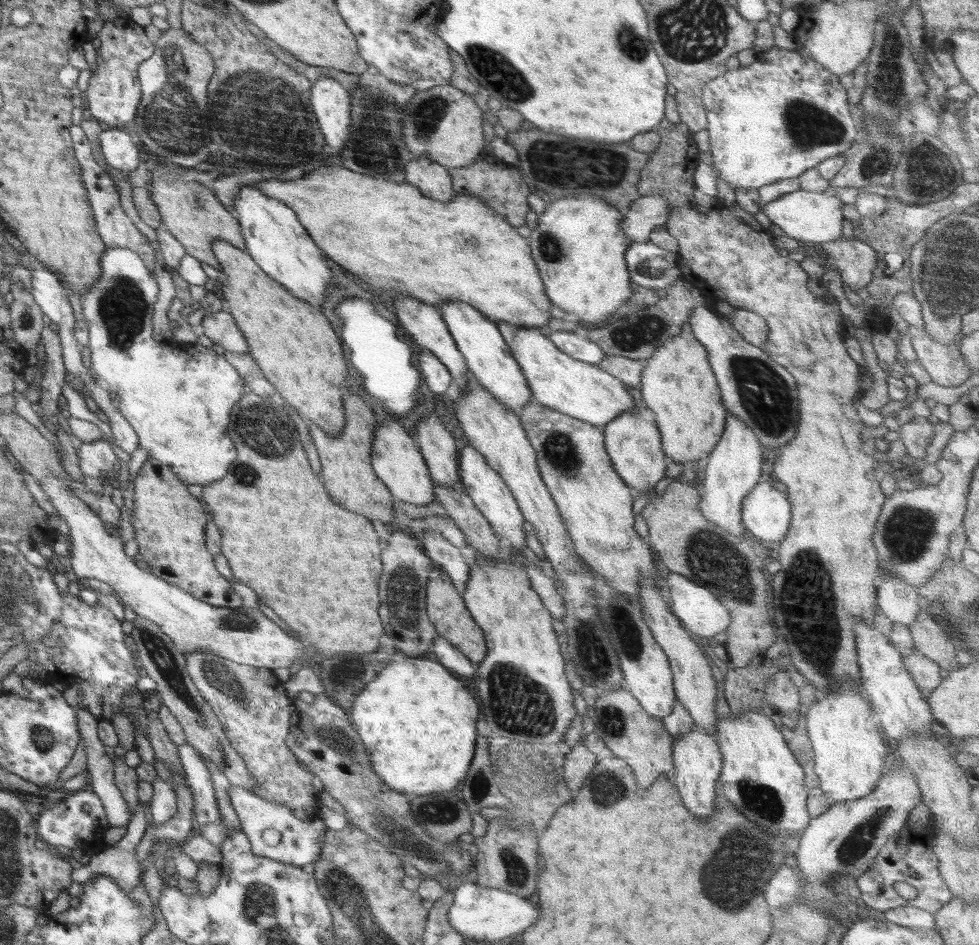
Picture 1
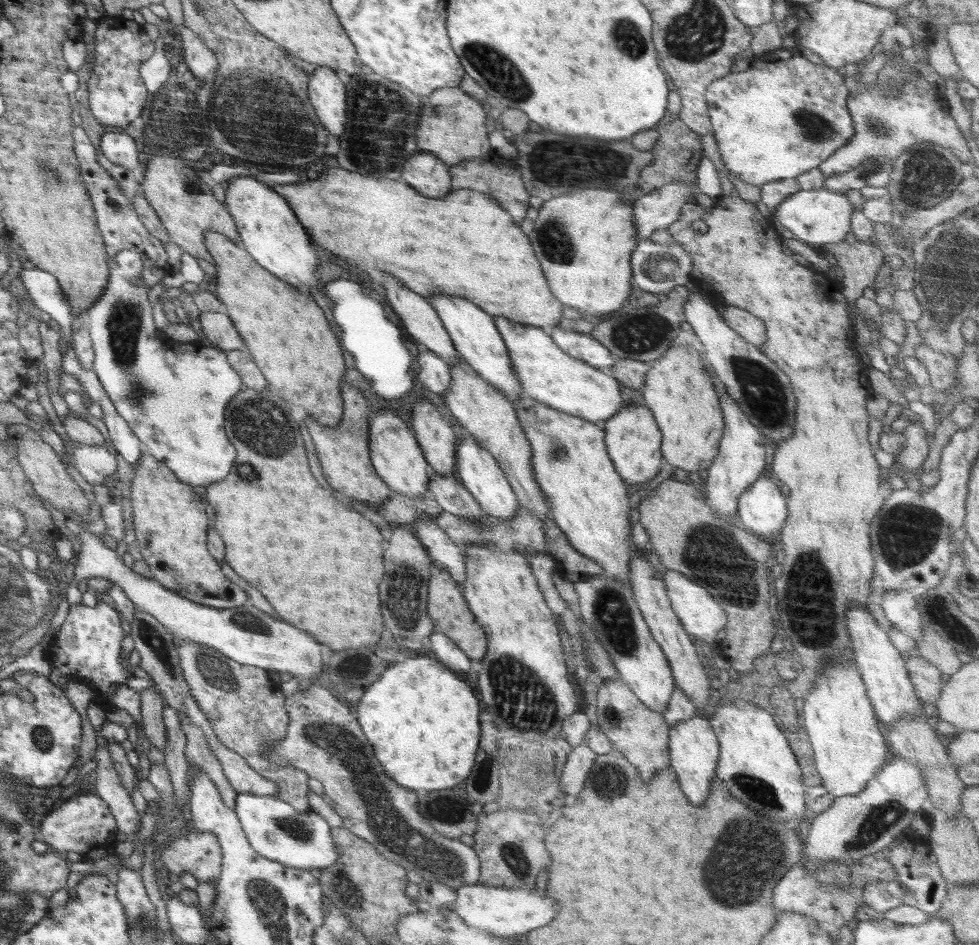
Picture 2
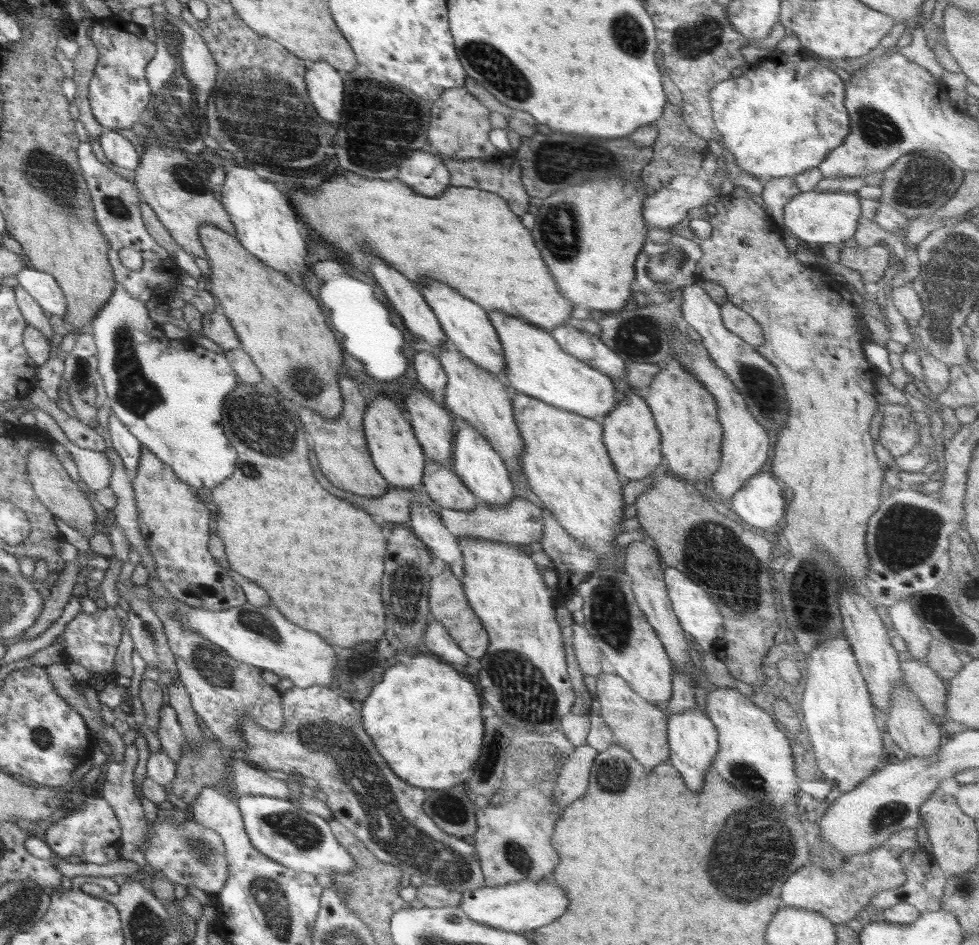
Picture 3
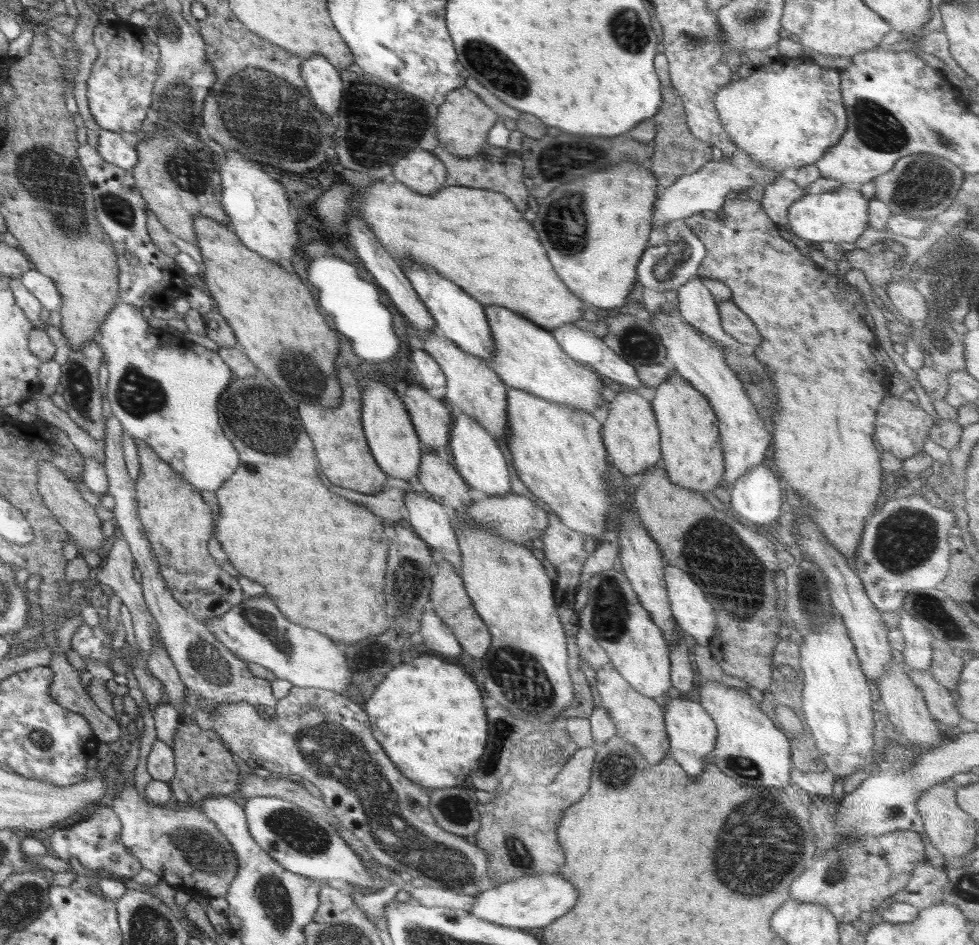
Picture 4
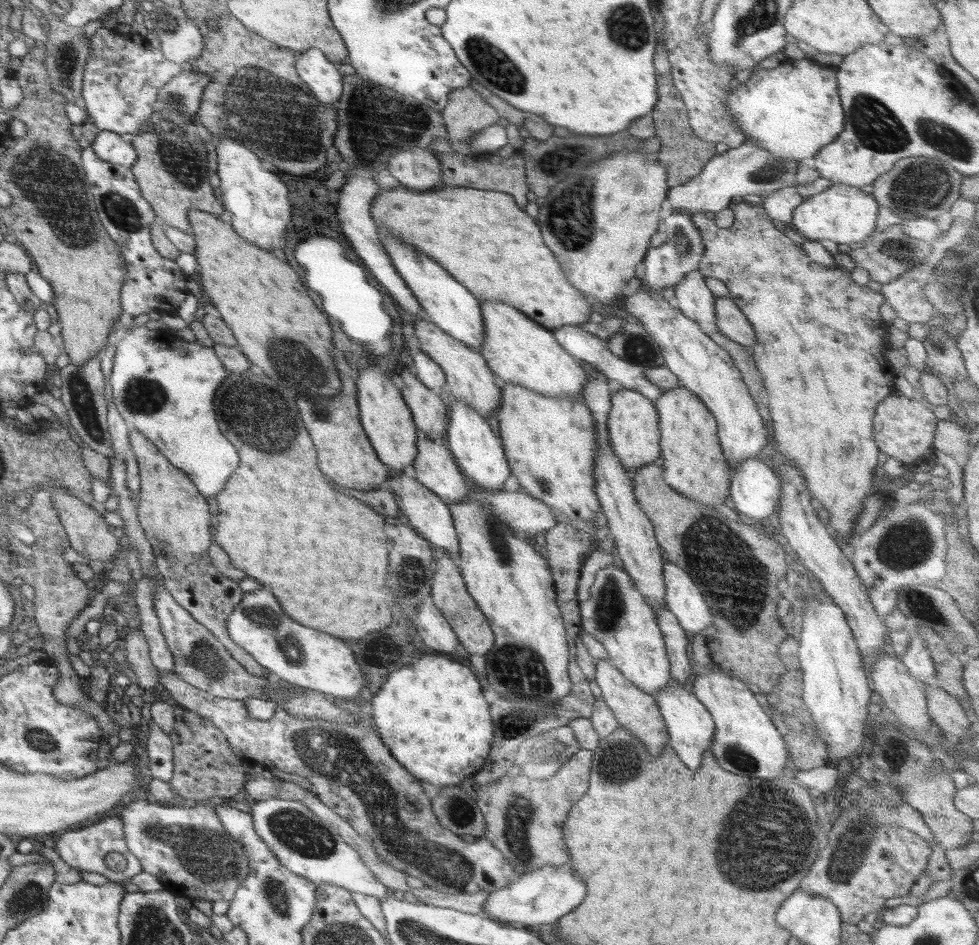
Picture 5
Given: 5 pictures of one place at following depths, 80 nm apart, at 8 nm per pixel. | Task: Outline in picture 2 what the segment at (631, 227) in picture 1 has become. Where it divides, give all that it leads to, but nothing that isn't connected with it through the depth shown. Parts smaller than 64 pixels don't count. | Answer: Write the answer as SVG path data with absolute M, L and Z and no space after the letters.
M673 181L660 187L658 190L635 200L634 205L634 228L640 239L648 238L656 230L668 229L668 226L674 224L676 219L680 219L680 213L683 206L688 202L696 202L695 194L700 193L698 188L688 188L688 184L679 181Z

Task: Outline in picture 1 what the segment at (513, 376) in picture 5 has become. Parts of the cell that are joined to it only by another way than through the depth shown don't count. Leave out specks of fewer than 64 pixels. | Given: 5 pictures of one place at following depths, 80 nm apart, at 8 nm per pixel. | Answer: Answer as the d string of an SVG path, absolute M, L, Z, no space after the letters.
M504 321L496 323L526 377L532 402L600 428L619 414L636 411L634 399L626 391L626 384L603 368L568 356L534 328L520 328Z

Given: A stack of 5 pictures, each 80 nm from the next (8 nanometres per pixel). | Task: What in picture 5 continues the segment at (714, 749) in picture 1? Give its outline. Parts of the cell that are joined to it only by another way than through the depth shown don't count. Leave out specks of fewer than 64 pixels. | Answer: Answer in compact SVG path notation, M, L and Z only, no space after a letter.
M669 683L665 687L658 689L653 698L655 699L658 709L665 720L668 734L670 734L670 746L676 750L680 760L696 770L702 762L702 752L708 750L708 746L713 739L715 731L715 722L710 712L700 703L700 700L682 685Z

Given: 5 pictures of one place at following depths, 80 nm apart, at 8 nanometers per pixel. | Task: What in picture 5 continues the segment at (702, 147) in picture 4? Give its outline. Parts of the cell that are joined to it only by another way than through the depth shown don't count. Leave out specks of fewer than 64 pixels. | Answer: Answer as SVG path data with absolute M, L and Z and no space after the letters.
M671 72L657 75L657 95L657 103L649 115L655 124L655 134L661 142L661 149L658 152L656 162L666 168L666 184L670 189L682 186L700 174L704 166L716 157L716 143L701 139L692 132L693 128L688 120L686 105L679 90L672 82Z

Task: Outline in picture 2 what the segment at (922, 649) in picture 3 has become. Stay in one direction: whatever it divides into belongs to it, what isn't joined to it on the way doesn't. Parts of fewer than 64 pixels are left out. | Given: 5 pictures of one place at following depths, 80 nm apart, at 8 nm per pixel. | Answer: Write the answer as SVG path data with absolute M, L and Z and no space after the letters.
M889 590L880 593L882 608L892 626L906 633L915 643L922 639L922 622L916 608L915 595L907 590Z

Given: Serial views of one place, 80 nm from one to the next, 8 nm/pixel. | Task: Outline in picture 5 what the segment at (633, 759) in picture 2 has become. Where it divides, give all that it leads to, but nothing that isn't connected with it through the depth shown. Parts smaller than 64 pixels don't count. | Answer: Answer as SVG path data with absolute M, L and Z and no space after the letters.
M610 660L596 662L596 682L600 687L602 699L612 714L617 718L619 726L629 730L637 739L640 739L648 752L658 756L662 748L668 744L668 729L665 720L656 705L653 695L641 691L630 680L627 680L620 670L616 669Z

